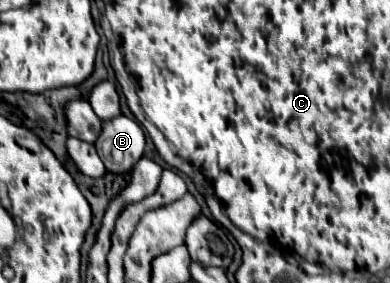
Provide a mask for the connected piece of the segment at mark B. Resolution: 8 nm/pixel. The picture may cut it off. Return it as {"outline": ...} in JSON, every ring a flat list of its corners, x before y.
{"outline":[[120,115,114,121,104,121,104,129,102,129,102,133,96,141,96,149,98,149,98,155,100,155,100,159,104,161,104,165,110,173,130,173,132,167,144,155,146,133,134,119,128,119,124,115]]}

